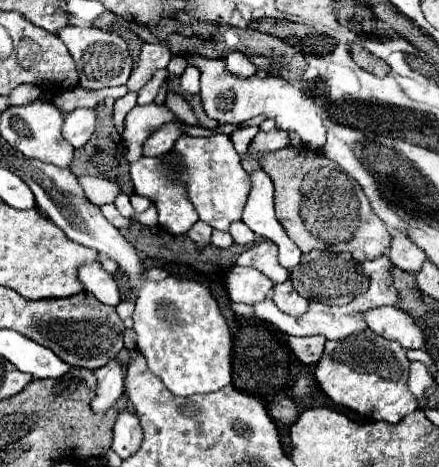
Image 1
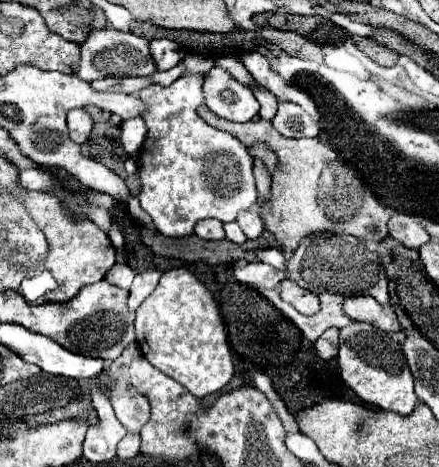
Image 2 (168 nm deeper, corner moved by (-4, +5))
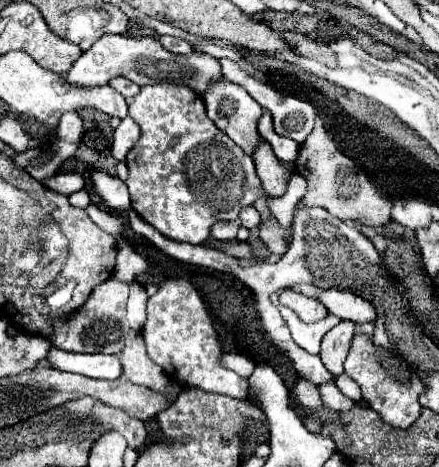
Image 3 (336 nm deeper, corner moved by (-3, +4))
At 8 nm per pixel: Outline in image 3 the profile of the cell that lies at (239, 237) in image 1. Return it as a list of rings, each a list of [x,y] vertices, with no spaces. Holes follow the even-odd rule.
[[[246,206],[242,212],[240,212],[240,220],[242,220],[242,226],[246,228],[256,228],[260,224],[260,214],[254,206]]]

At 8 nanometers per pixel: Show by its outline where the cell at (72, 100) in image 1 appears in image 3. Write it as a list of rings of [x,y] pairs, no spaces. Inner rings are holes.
[[[114,78],[114,80],[110,82],[110,86],[112,86],[114,90],[118,90],[124,98],[132,98],[132,96],[136,96],[138,90],[140,90],[138,84],[134,84],[134,82],[126,80],[126,78]]]

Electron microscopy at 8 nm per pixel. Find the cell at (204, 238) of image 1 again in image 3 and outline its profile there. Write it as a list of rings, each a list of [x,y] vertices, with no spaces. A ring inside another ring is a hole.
[[[232,220],[232,222],[216,222],[212,226],[212,238],[216,240],[234,240],[240,228],[240,220]]]

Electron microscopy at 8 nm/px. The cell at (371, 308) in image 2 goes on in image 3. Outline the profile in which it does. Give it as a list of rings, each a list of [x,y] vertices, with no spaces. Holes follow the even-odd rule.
[[[322,290],[318,300],[328,308],[330,314],[336,314],[340,320],[352,320],[356,324],[376,320],[376,312],[374,312],[372,304],[352,292]]]

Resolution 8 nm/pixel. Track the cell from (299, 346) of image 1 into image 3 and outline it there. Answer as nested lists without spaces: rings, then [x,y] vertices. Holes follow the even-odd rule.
[[[342,320],[338,326],[334,326],[330,332],[326,332],[326,336],[322,340],[320,358],[322,358],[324,366],[334,376],[344,372],[344,360],[346,360],[346,354],[350,350],[354,334],[356,334],[356,324]]]

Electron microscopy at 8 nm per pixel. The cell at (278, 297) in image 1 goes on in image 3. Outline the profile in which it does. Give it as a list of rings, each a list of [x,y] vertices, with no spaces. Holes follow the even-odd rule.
[[[292,288],[282,290],[280,302],[290,310],[294,310],[302,322],[318,322],[328,316],[328,310],[316,298],[308,298]]]

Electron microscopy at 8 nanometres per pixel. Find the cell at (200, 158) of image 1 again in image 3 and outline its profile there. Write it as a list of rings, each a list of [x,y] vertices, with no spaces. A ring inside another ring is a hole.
[[[150,84],[130,100],[130,118],[140,126],[140,140],[126,156],[132,208],[160,234],[176,242],[202,244],[210,238],[210,228],[220,220],[236,220],[244,206],[254,204],[266,192],[256,174],[254,160],[240,150],[206,116],[202,96],[180,84]]]

